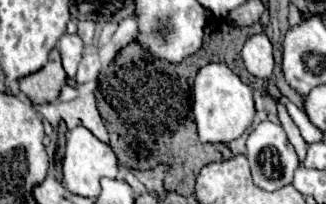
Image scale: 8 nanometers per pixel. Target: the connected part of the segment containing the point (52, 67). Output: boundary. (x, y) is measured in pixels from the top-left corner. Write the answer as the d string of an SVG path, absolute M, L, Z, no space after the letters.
M58 48L50 50L48 62L42 70L36 70L34 74L28 74L26 78L20 78L20 90L34 102L44 104L56 100L60 88L66 84L66 72L60 62Z

